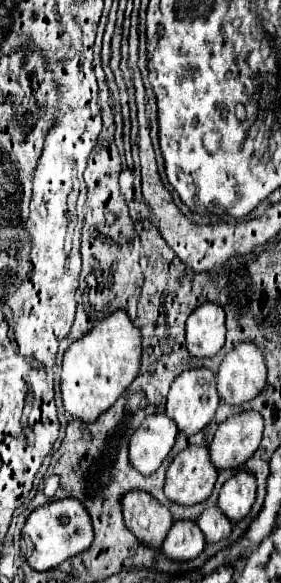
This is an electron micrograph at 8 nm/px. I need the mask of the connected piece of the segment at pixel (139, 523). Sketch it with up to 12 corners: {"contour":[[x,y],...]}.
{"contour":[[146,492],[122,498],[124,524],[152,550],[174,522]]}

